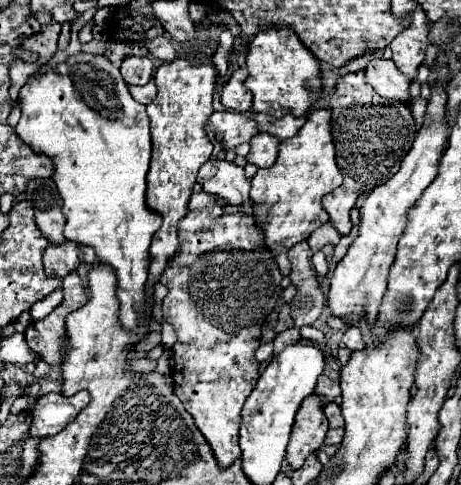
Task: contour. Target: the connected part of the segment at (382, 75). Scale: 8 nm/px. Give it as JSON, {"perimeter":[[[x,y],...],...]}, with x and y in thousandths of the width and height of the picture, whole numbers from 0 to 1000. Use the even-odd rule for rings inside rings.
{"perimeter":[[[809,122],[796,142],[796,167],[800,175],[835,204],[861,204],[870,212],[887,212],[887,175],[892,167],[857,138],[852,126],[839,122]]]}

